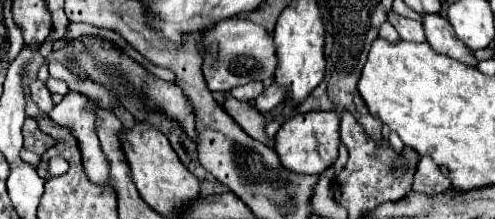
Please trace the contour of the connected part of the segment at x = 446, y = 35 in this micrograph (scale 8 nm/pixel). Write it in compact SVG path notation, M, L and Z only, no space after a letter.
M424 16L422 24L424 24L428 44L438 54L450 56L450 58L454 58L454 60L458 60L462 64L468 64L468 66L478 64L472 50L468 50L468 46L462 40L458 40L456 32L452 30L452 26L450 26L450 22L446 18L442 18L442 16Z

